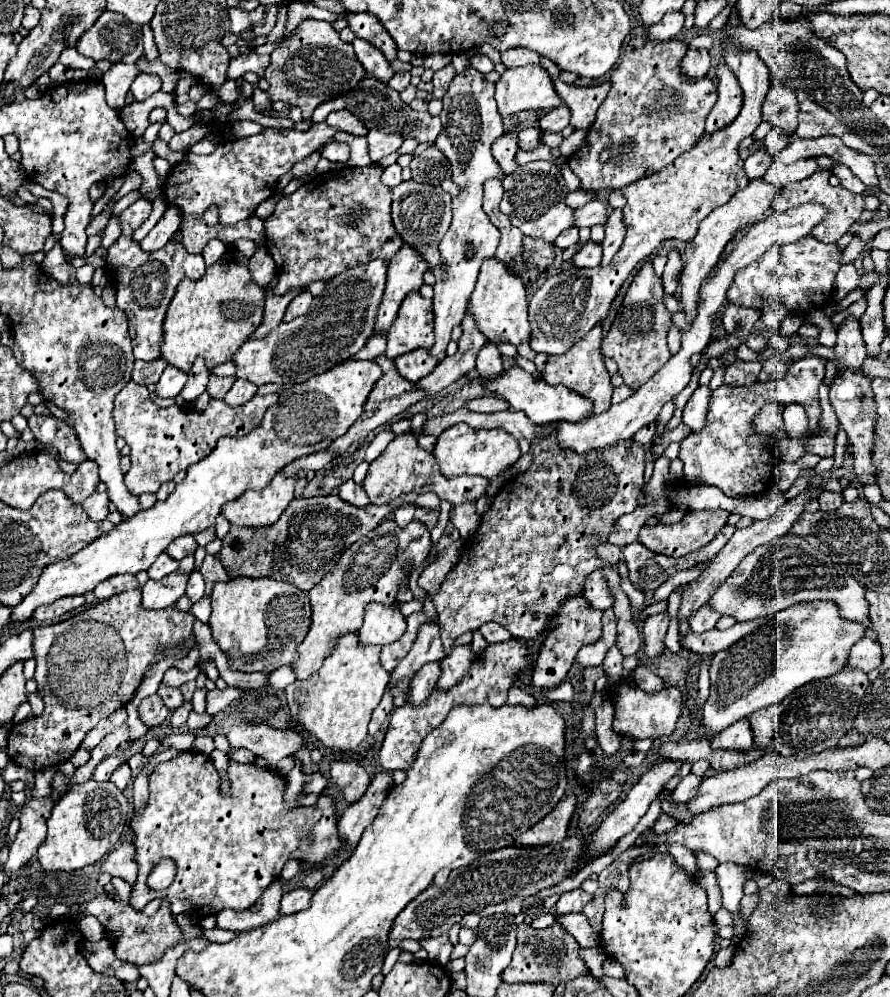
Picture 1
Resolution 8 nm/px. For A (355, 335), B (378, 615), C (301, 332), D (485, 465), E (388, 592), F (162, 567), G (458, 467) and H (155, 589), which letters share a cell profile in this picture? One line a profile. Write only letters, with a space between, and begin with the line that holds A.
A C
B
D G
E
F
H

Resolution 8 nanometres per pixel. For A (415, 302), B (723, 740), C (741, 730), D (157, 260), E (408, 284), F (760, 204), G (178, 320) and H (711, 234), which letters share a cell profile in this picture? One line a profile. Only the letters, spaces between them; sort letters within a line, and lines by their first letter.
A
B C
D
E
F H
G

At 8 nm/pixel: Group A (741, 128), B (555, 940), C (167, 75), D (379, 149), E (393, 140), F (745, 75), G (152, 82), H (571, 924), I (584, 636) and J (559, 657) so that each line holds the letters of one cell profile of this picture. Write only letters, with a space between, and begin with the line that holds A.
A F
B
C
D E
G
H
I J

